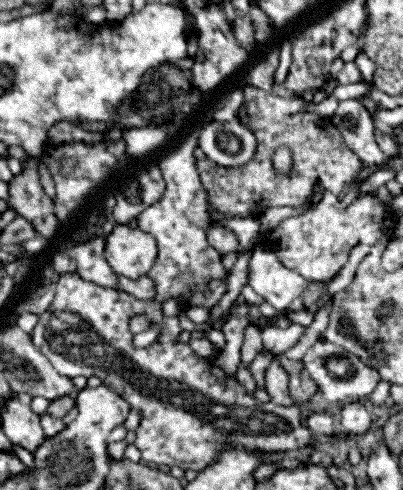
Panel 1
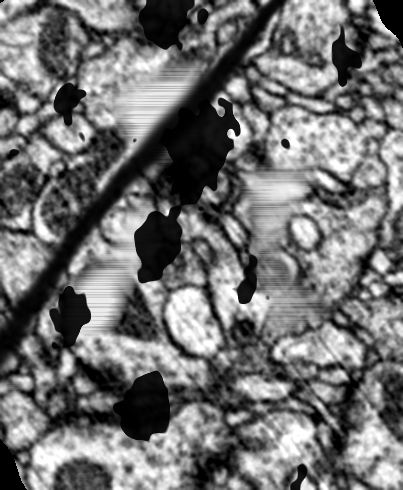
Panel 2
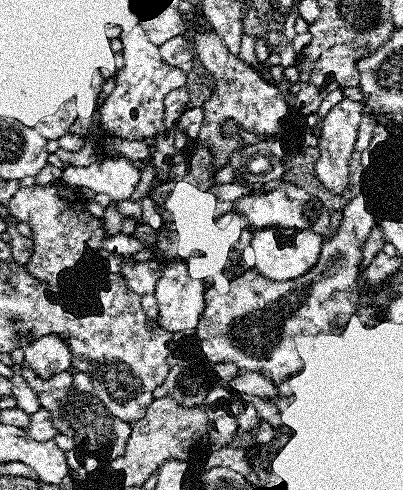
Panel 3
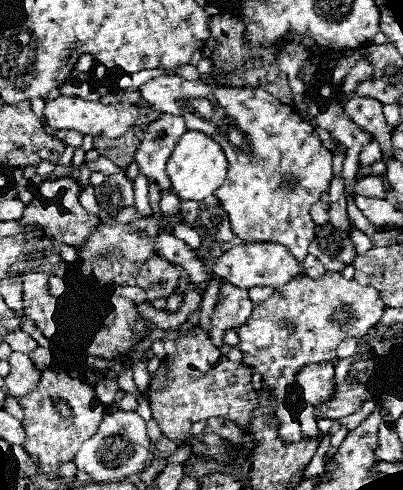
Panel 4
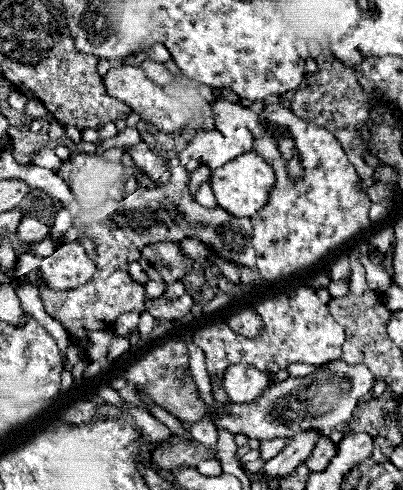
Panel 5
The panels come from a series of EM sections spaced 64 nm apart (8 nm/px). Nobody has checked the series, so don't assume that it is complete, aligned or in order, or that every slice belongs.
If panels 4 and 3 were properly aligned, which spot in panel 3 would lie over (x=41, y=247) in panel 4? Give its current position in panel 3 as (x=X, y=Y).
(x=212, y=85)

